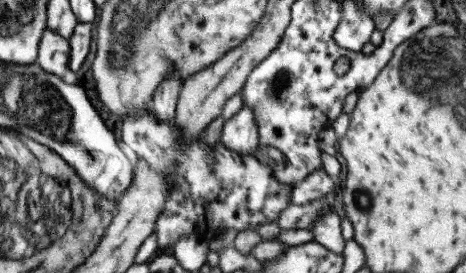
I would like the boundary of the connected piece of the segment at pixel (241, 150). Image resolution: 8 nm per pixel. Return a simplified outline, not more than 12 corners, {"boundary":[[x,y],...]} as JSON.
{"boundary":[[242,107],[224,121],[219,140],[238,156],[254,154],[258,126]]}

